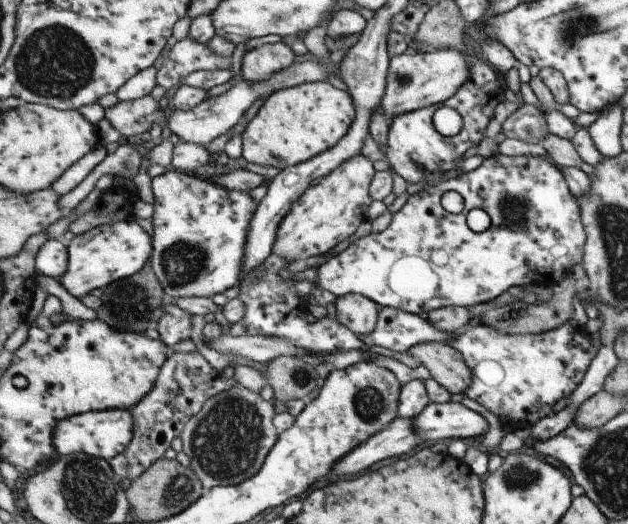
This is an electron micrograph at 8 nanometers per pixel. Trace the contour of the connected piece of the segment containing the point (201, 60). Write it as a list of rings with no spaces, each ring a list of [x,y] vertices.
[[[188,35],[177,42],[158,70],[157,86],[164,90],[182,86],[183,81],[198,70],[231,69],[231,57],[215,54],[207,43],[197,43]]]

